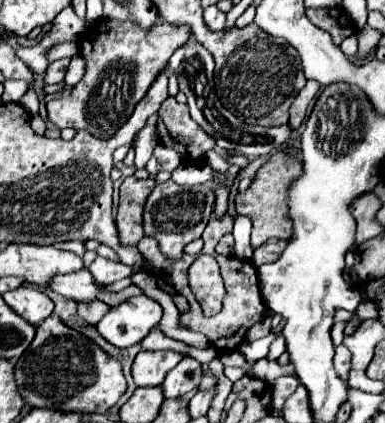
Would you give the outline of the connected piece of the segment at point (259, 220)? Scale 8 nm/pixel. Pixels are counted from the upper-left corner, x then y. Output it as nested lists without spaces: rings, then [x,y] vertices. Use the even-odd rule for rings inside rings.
[[[285,146],[279,148],[271,158],[257,170],[251,186],[245,192],[239,192],[235,196],[235,206],[237,214],[243,214],[251,218],[253,222],[253,232],[251,232],[251,248],[259,248],[265,244],[269,238],[279,238],[287,240],[291,236],[291,220],[287,220],[287,206],[285,206],[285,194],[287,188],[295,178],[299,178],[301,172],[301,162],[293,154],[285,152]]]

